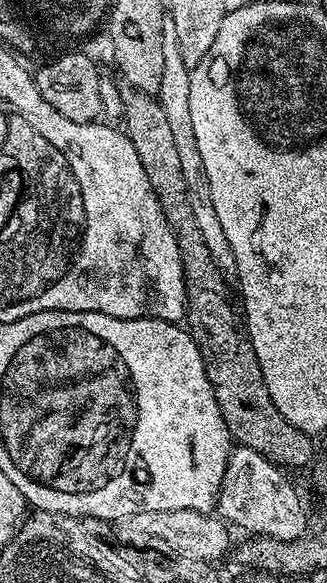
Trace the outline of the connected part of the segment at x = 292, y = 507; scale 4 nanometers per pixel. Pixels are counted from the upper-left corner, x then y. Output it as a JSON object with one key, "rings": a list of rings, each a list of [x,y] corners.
{"rings":[[[237,445],[228,457],[220,494],[216,498],[215,509],[219,517],[233,527],[244,526],[248,536],[289,542],[309,533],[308,514],[300,503],[300,494],[284,474],[287,473],[275,462],[250,448]]]}

